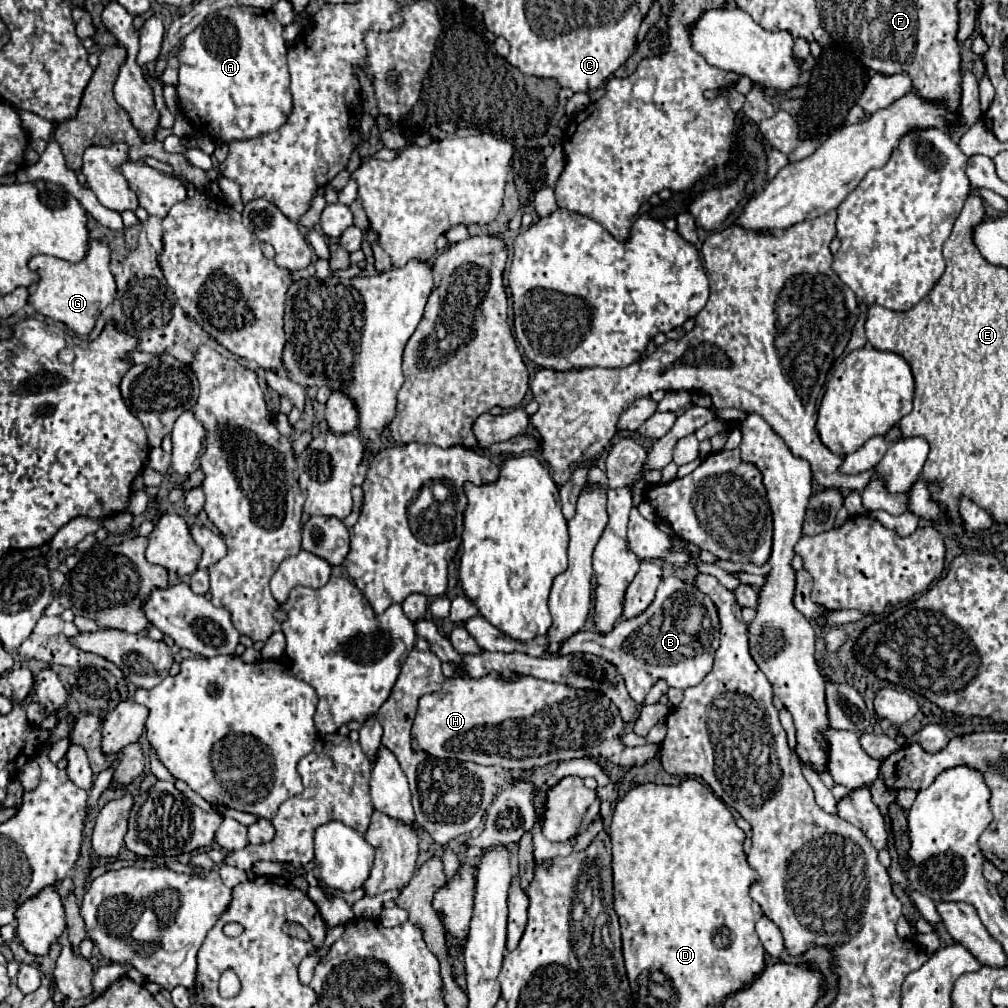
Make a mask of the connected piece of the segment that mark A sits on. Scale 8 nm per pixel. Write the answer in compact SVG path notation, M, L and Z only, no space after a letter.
M223 8L207 16L181 44L177 96L191 124L217 144L247 140L281 128L291 114L283 26L257 8Z

